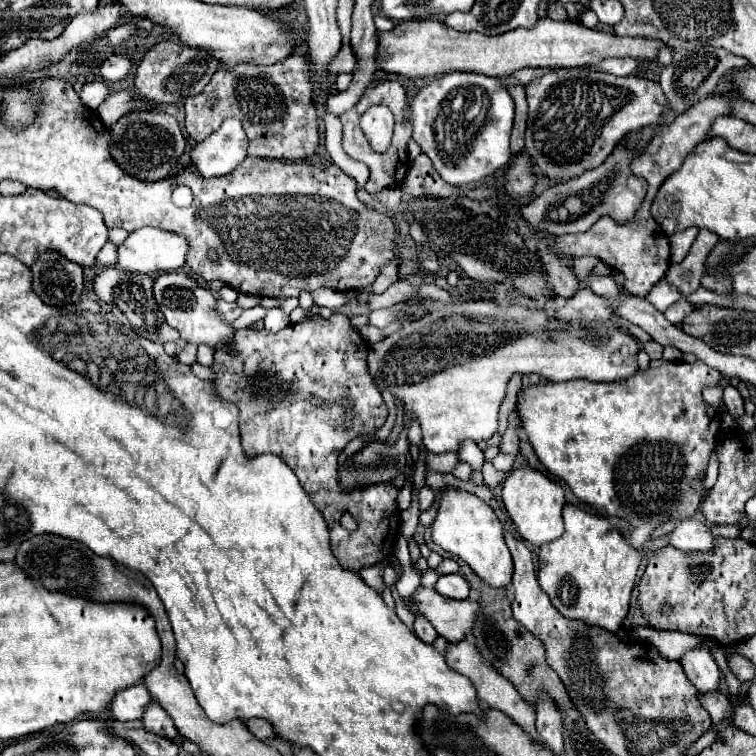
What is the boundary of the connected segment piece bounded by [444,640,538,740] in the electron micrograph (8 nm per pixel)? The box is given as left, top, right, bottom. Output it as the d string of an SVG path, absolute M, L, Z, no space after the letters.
M462 640L462 642L458 642L458 644L448 644L444 658L446 658L446 664L448 664L452 670L456 670L458 674L468 676L468 678L472 680L472 684L474 684L474 688L476 688L476 696L478 696L480 702L484 702L484 704L490 706L490 708L502 710L502 712L504 712L506 716L510 716L520 728L524 728L524 730L532 736L532 740L538 740L538 734L536 734L536 728L534 728L534 720L536 720L534 708L530 708L530 704L526 704L526 702L522 700L522 696L518 696L516 688L514 688L508 680L502 680L502 676L498 676L498 672L494 672L490 666L486 666L486 664L482 662L482 656L480 656L480 652L478 652L478 648L476 648L474 644L470 644L470 642L466 642L466 640Z

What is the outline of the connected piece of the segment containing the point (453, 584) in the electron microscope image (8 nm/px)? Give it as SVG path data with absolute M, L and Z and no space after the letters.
M446 574L446 576L438 578L436 592L440 592L446 598L462 600L462 598L468 598L470 586L468 586L468 582L466 582L466 578L462 574Z

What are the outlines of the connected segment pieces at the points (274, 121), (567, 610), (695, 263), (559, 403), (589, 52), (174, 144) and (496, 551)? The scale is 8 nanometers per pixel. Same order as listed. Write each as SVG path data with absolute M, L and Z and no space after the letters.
M302 54L268 66L252 62L222 66L204 92L186 98L186 114L186 130L196 142L216 132L226 118L238 118L250 142L250 156L306 160L318 150L318 118L310 104L310 62Z
M566 504L562 516L566 532L540 548L538 582L566 618L584 620L590 626L618 632L628 614L642 552L628 544L622 532L610 524L608 516L582 510L574 504Z
M700 230L696 242L692 244L688 256L680 262L680 264L670 264L668 272L666 272L666 280L678 288L684 296L690 296L694 290L698 290L700 286L700 278L702 278L702 266L706 256L710 254L710 250L716 246L720 238L714 236L708 230Z
M668 362L662 364L658 368L650 368L646 372L638 372L636 376L632 376L630 380L622 380L622 382L588 382L588 380L572 380L572 382L538 382L534 386L524 388L518 394L518 416L522 422L522 428L526 430L526 436L532 444L532 448L536 450L538 460L558 478L562 478L570 490L586 504L592 504L596 508L604 508L604 512L608 516L622 516L622 518L630 518L632 514L644 514L648 516L648 520L660 520L662 524L668 520L682 520L692 516L702 500L702 484L696 482L696 478L706 470L708 466L708 458L710 452L716 446L718 440L718 430L720 430L720 418L718 412L712 410L704 398L702 398L702 390L706 388L706 384L718 384L722 380L722 374L710 366L706 366L704 362L694 362L694 364L686 364L686 362Z
M542 18L534 28L518 28L498 36L486 36L478 32L458 32L446 28L440 20L410 20L400 22L392 32L378 32L378 54L382 56L382 70L402 74L408 78L442 76L448 72L474 72L492 78L510 76L526 66L530 68L574 68L592 66L604 58L638 58L654 60L658 48L664 44L660 40L642 38L620 38L608 32L596 32L580 22L572 20L550 20Z
M128 112L110 126L110 156L116 164L130 176L138 180L164 180L178 166L180 156L184 154L186 140L174 116L166 112Z
M454 486L440 490L438 512L430 528L432 528L432 540L448 554L462 558L486 584L502 588L510 582L512 556L504 542L502 522L484 500Z

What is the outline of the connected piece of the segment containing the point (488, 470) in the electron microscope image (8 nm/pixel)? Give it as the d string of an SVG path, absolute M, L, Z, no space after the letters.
M486 462L484 468L482 468L482 474L484 474L484 482L492 488L496 488L504 478L506 478L506 472L500 472L492 466L492 462Z

